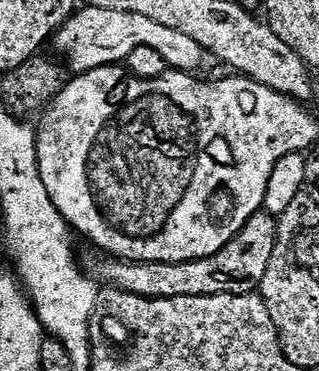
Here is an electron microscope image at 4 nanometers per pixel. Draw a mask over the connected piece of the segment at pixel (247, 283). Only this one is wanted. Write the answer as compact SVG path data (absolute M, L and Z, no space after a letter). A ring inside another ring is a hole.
M259 211L215 257L180 263L156 263L123 261L106 255L101 258L103 261L98 265L97 276L103 282L106 280L107 286L141 297L207 297L217 293L244 295L261 290L277 242L278 223L275 214Z

